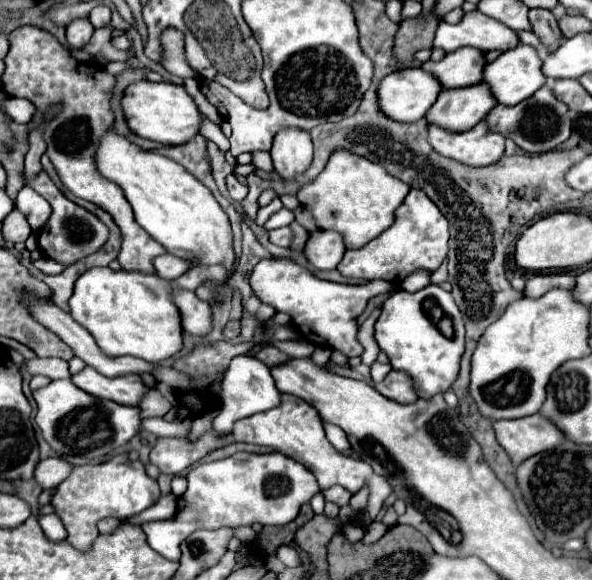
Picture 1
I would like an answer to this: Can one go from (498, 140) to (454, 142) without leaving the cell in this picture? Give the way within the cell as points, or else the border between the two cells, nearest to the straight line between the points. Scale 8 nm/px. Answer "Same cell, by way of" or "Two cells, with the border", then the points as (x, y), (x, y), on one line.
Same cell, by way of (496, 138), (490, 142)

